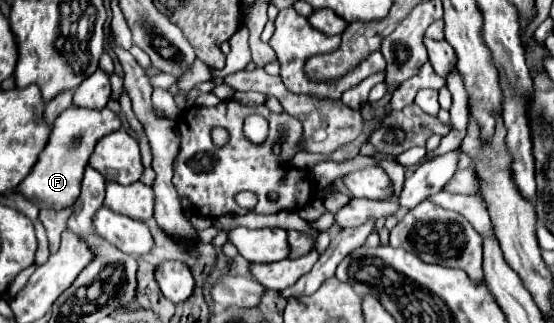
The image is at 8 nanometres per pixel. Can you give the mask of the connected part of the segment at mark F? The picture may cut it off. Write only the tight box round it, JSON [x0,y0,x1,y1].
[19,106,121,208]

